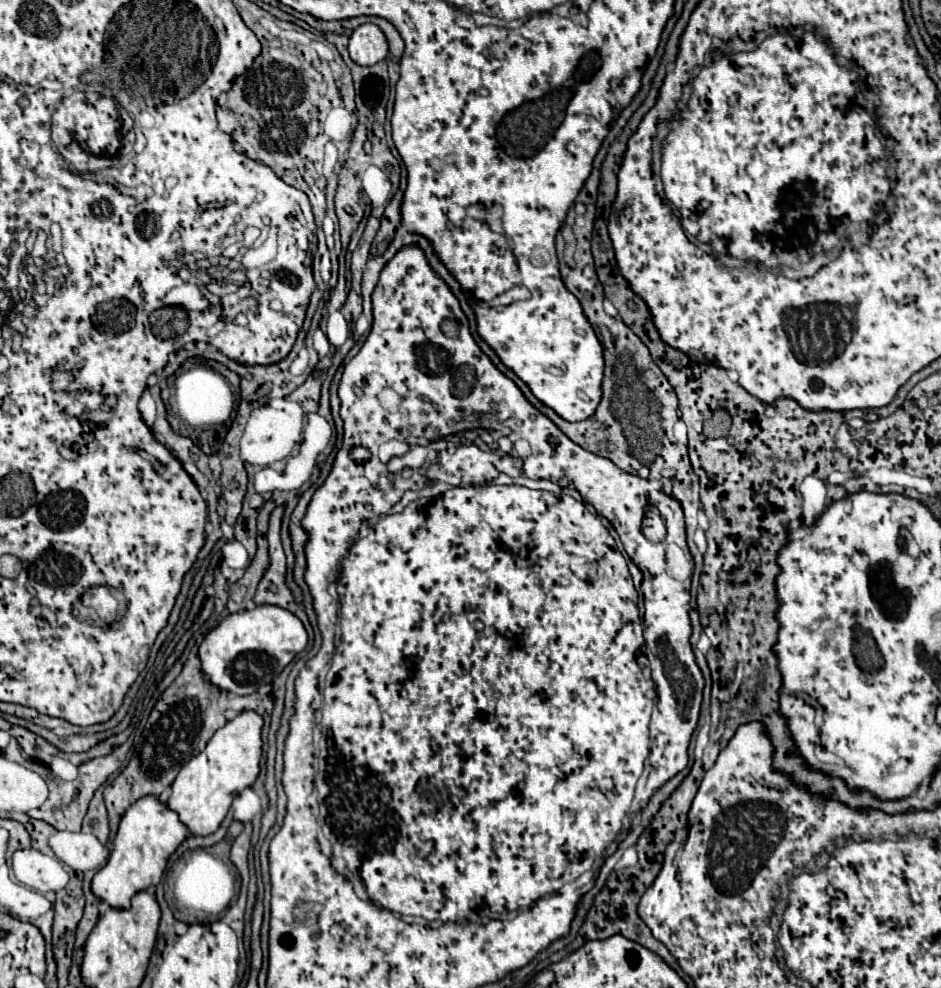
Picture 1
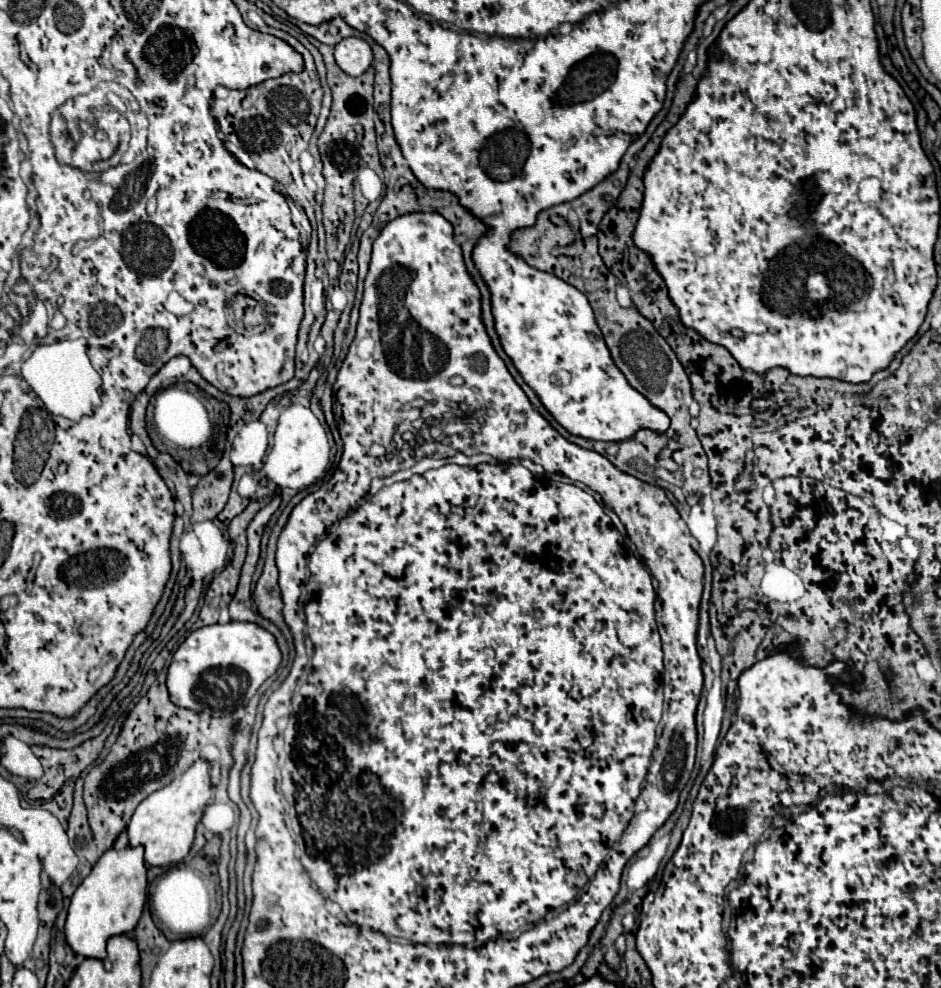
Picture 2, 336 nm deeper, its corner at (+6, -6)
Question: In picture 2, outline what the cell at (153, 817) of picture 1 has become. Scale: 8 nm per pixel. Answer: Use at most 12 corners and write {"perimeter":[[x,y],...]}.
{"perimeter":[[143,848],[107,850],[75,890],[65,940],[105,960],[147,898]]}

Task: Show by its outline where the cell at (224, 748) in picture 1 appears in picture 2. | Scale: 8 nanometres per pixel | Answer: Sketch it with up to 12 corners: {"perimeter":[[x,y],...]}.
{"perimeter":[[197,760],[149,794],[127,824],[145,864],[189,854],[211,790]]}

